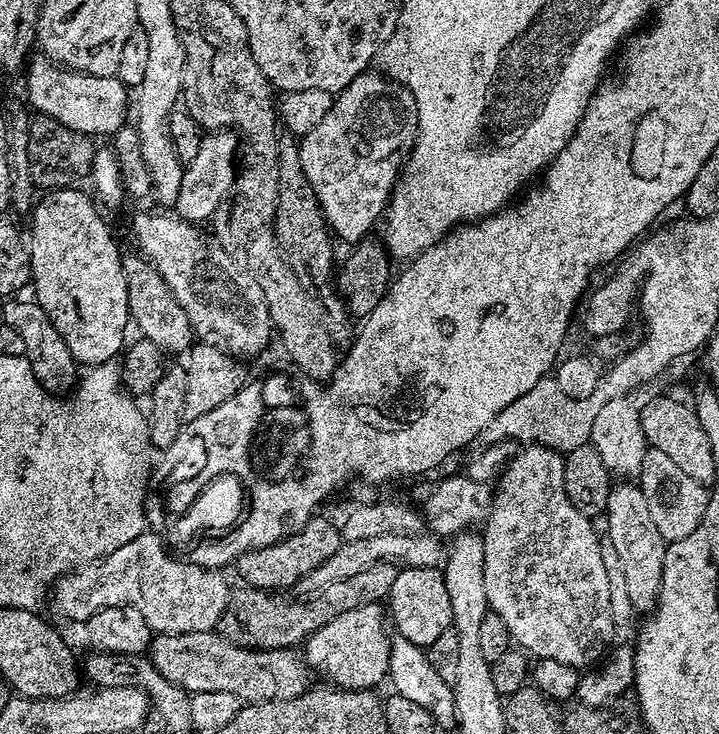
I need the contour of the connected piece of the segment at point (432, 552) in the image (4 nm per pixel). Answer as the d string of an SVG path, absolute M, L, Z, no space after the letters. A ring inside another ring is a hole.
M388 534L365 540L353 539L351 543L345 543L340 551L335 552L321 568L317 568L311 575L304 578L302 588L308 591L305 593L315 593L312 592L315 588L330 589L334 586L334 582L346 582L346 578L354 578L356 574L366 574L366 570L379 564L395 564L407 568L440 568L448 560L448 552L444 549L445 541L435 534L418 536Z

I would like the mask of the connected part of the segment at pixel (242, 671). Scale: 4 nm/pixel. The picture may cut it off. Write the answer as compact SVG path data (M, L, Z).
M219 631L191 632L190 634L163 634L153 639L150 659L153 666L166 677L171 684L176 684L189 694L197 692L226 691L237 695L245 705L282 702L284 699L298 698L313 687L313 669L296 648L243 648L235 639L219 636Z

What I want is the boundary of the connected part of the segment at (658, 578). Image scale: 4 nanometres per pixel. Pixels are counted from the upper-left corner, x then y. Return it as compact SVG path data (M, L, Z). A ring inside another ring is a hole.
M634 482L617 483L605 508L608 516L608 536L623 564L630 600L637 613L651 613L658 605L661 587L665 584L665 558L669 541L662 538L662 532L655 525L654 514L646 500L645 492Z

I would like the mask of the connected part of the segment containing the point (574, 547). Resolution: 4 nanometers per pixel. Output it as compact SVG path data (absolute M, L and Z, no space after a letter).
M529 443L520 450L505 470L500 489L495 489L494 507L486 524L488 532L482 549L482 570L488 583L488 605L505 622L511 639L525 653L584 670L595 665L592 664L595 660L605 659L618 633L611 612L609 557L600 545L600 536L592 525L595 523L579 512L568 496L565 457L559 451L537 443Z

